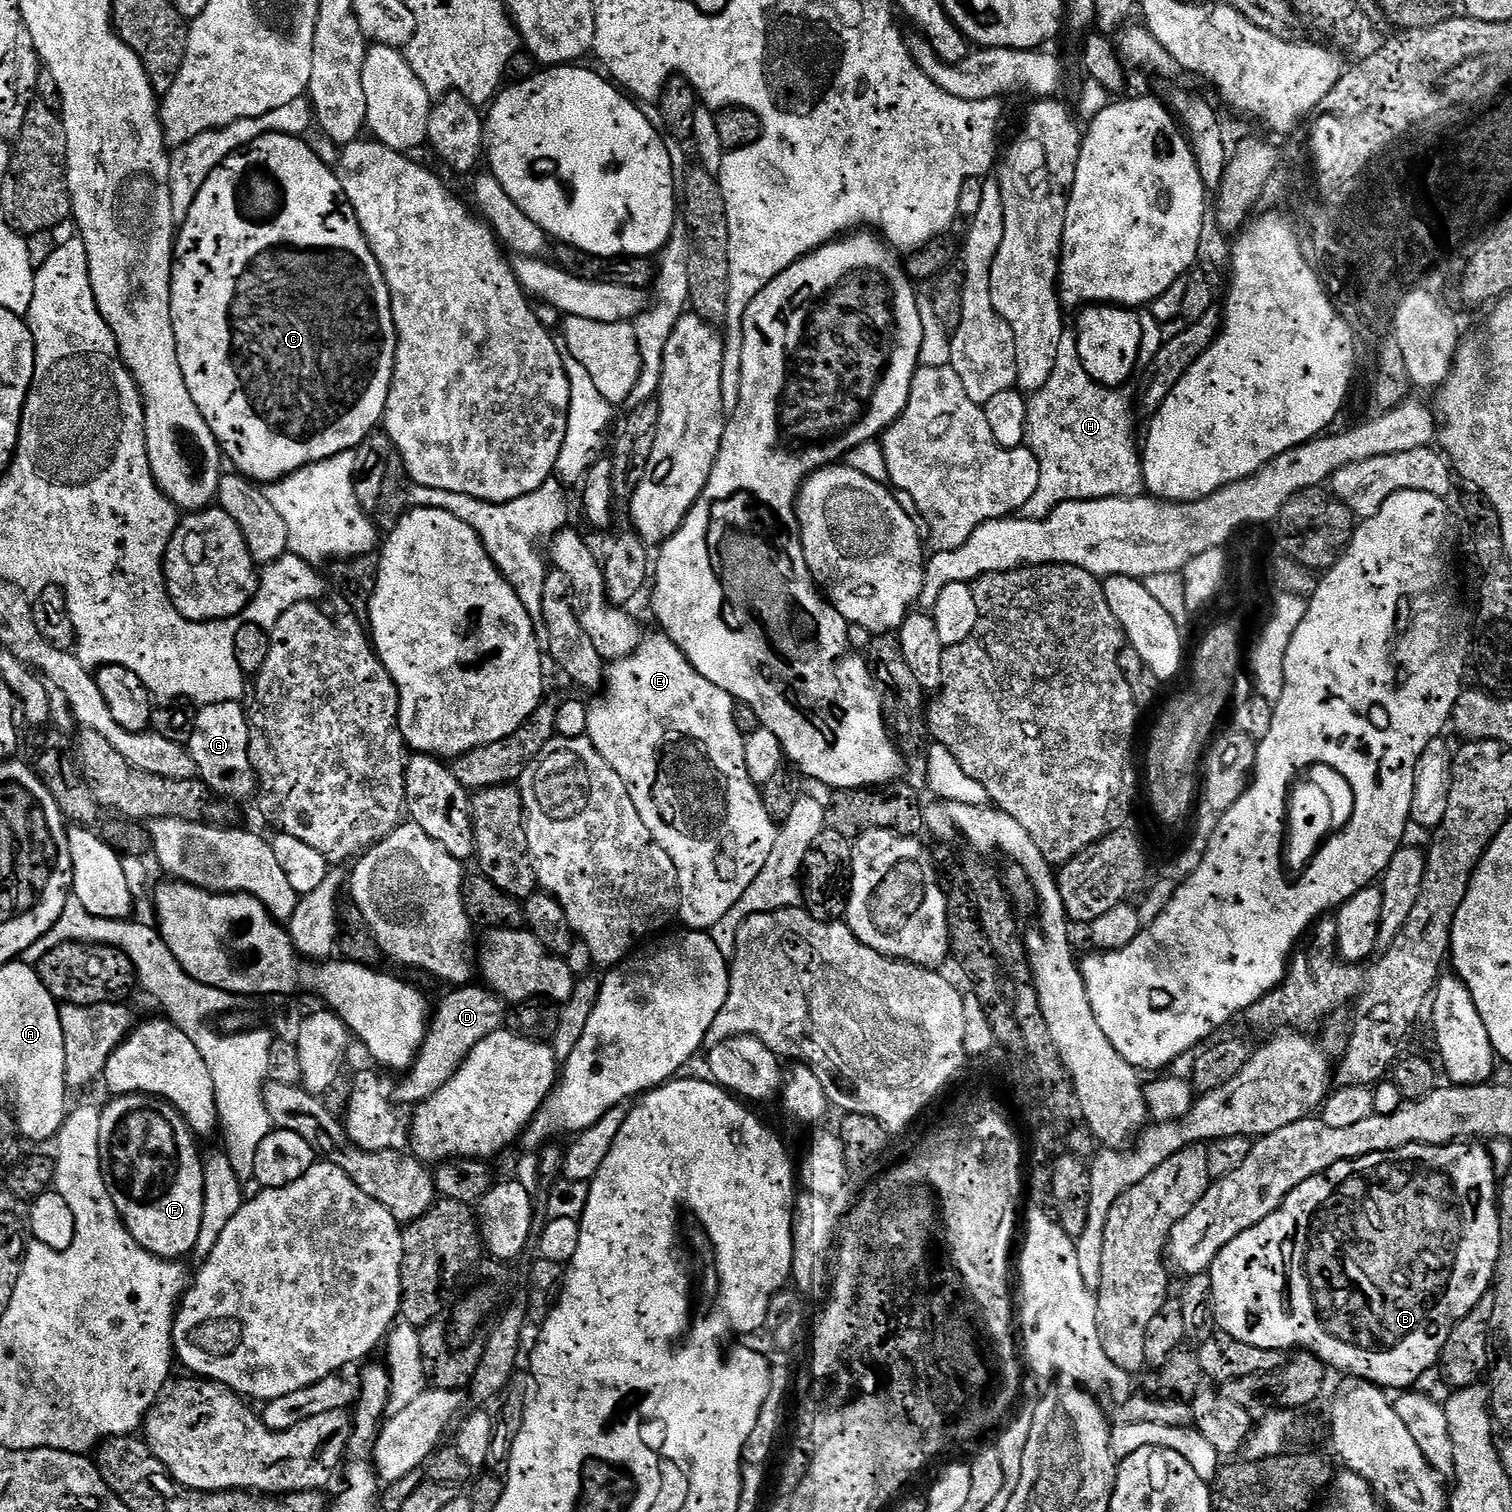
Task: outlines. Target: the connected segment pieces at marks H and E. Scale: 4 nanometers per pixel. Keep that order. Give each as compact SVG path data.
M1065 331L1062 338L1062 346L1058 346L1058 362L1054 366L1054 374L1050 374L1050 382L1042 386L1040 392L1031 397L1030 407L1028 409L1028 435L1027 443L1033 452L1040 459L1040 482L1034 498L1026 502L1022 509L1022 516L1025 520L1046 520L1059 504L1065 504L1068 500L1101 500L1111 496L1135 496L1145 487L1144 465L1142 463L1142 452L1138 447L1136 449L1136 420L1132 417L1132 400L1120 388L1108 388L1105 384L1100 384L1086 370L1082 358L1078 354L1078 342L1076 341L1075 331Z
M658 634L643 641L640 647L631 656L617 659L616 664L607 669L606 687L602 695L587 709L588 727L586 735L592 741L592 745L606 758L606 762L628 784L630 798L634 798L634 806L638 806L638 814L642 814L642 822L650 830L650 834L670 854L670 858L676 864L676 870L680 874L680 894L682 897L683 911L679 913L678 920L684 923L688 930L710 930L727 912L738 903L746 894L747 888L755 882L758 874L766 866L766 860L770 852L774 850L774 844L778 833L777 821L773 820L764 805L764 797L758 784L752 780L747 770L746 762L746 736L739 732L735 724L737 701L732 695L710 682L702 676L684 656L684 651L673 642L668 635Z

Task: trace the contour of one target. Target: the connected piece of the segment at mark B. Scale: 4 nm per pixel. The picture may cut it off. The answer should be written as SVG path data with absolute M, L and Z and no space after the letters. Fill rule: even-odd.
M1461 1142L1459 1144L1443 1144L1442 1146L1430 1146L1429 1144L1411 1144L1405 1148L1399 1148L1393 1152L1383 1152L1382 1154L1370 1154L1363 1156L1357 1160L1343 1160L1334 1166L1330 1166L1322 1174L1318 1174L1314 1178L1310 1178L1306 1182L1302 1182L1302 1186L1298 1186L1292 1193L1284 1199L1284 1203L1280 1205L1280 1209L1274 1214L1267 1216L1262 1222L1258 1222L1258 1226L1254 1226L1250 1230L1246 1230L1242 1234L1238 1234L1238 1238L1234 1238L1225 1246L1218 1254L1218 1258L1213 1262L1210 1269L1212 1277L1212 1299L1214 1301L1214 1311L1216 1314L1216 1323L1221 1333L1233 1336L1238 1342L1246 1342L1250 1346L1258 1346L1262 1350L1278 1350L1284 1352L1288 1348L1296 1348L1292 1350L1307 1350L1313 1356L1319 1356L1325 1364L1336 1368L1340 1372L1349 1372L1357 1381L1375 1384L1380 1389L1392 1390L1408 1390L1416 1384L1432 1367L1440 1364L1440 1356L1444 1353L1444 1348L1448 1344L1448 1339L1452 1336L1452 1331L1459 1328L1461 1324L1469 1319L1468 1316L1480 1304L1480 1299L1484 1295L1489 1295L1490 1289L1493 1287L1496 1279L1496 1267L1500 1262L1500 1247L1502 1245L1502 1225L1500 1222L1500 1206L1498 1203L1498 1169L1495 1161L1492 1160L1491 1153L1487 1147L1480 1142Z

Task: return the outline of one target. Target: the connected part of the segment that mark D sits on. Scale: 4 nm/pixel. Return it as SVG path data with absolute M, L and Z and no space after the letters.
M464 986L449 991L452 993L442 997L437 1008L435 1005L430 1016L428 1037L420 1048L420 1054L416 1057L415 1064L407 1069L405 1076L408 1077L400 1085L395 1085L394 1096L401 1105L415 1106L431 1098L441 1086L450 1082L450 1078L454 1078L462 1062L484 1038L490 1038L505 1027L504 1015L508 1012L507 1006L509 1007L505 997L487 986L472 987Z

